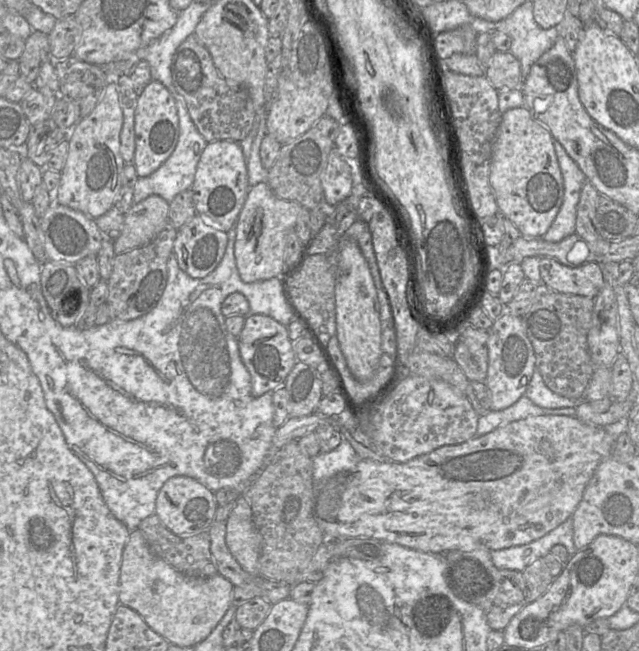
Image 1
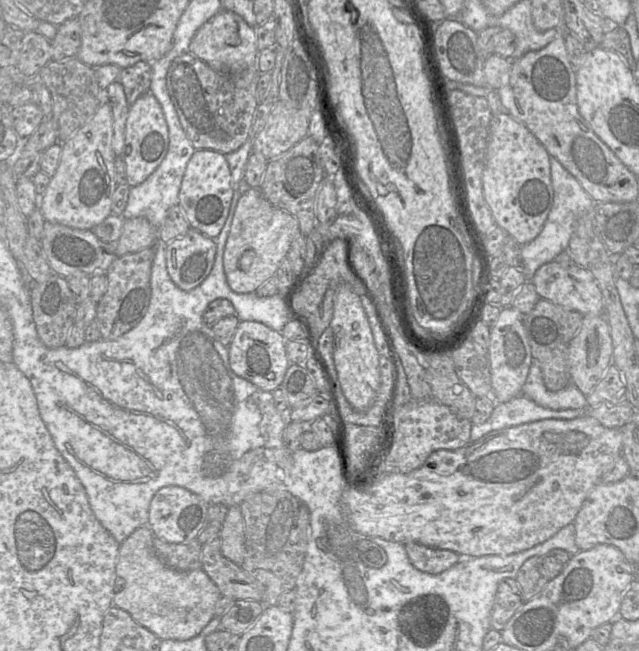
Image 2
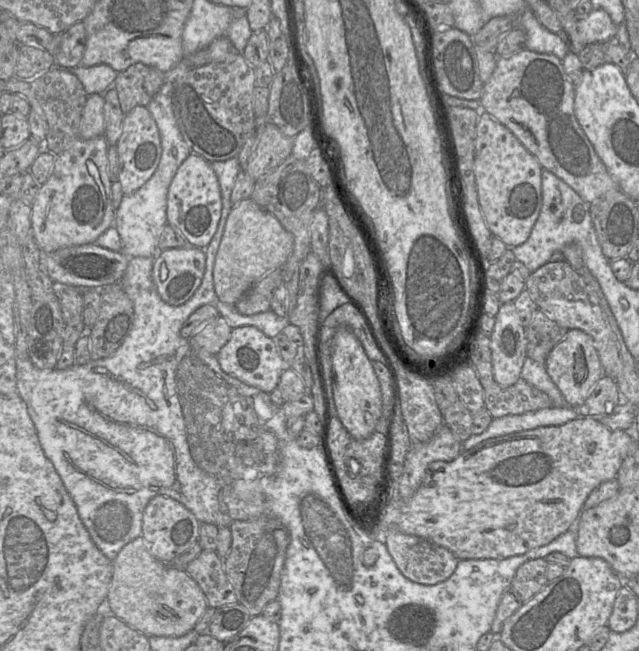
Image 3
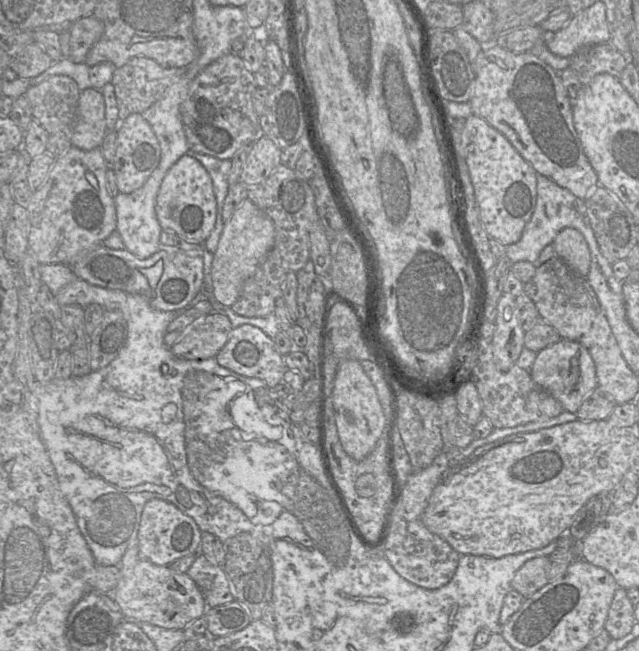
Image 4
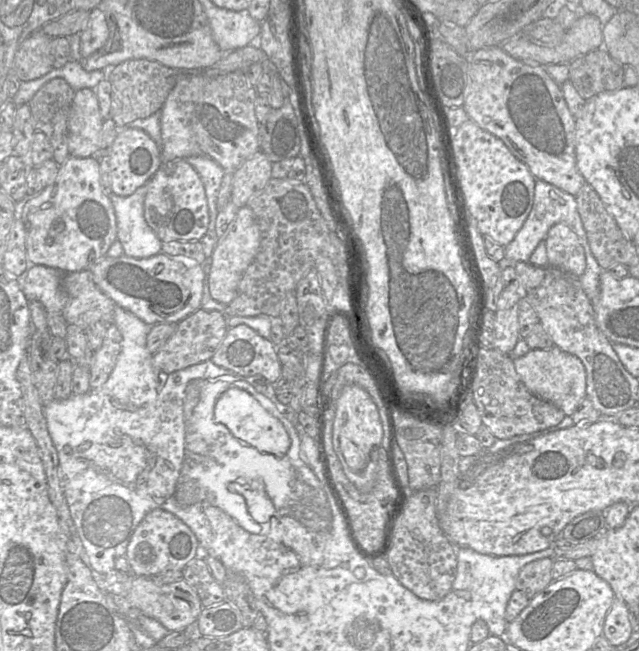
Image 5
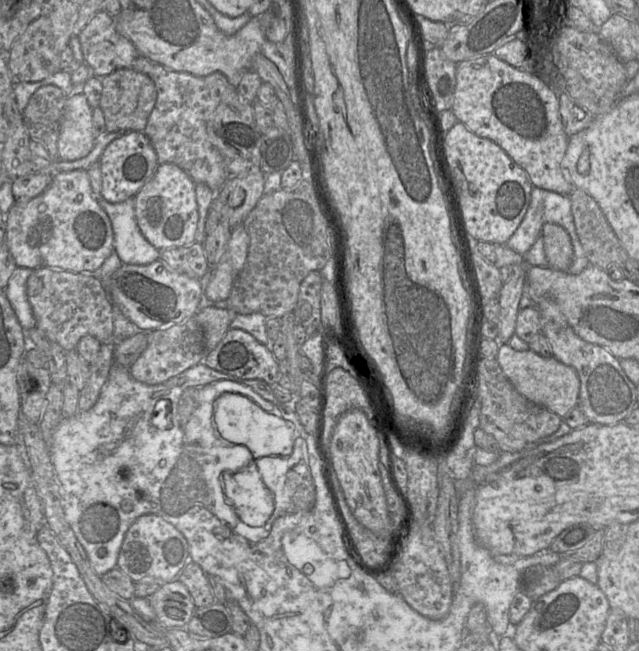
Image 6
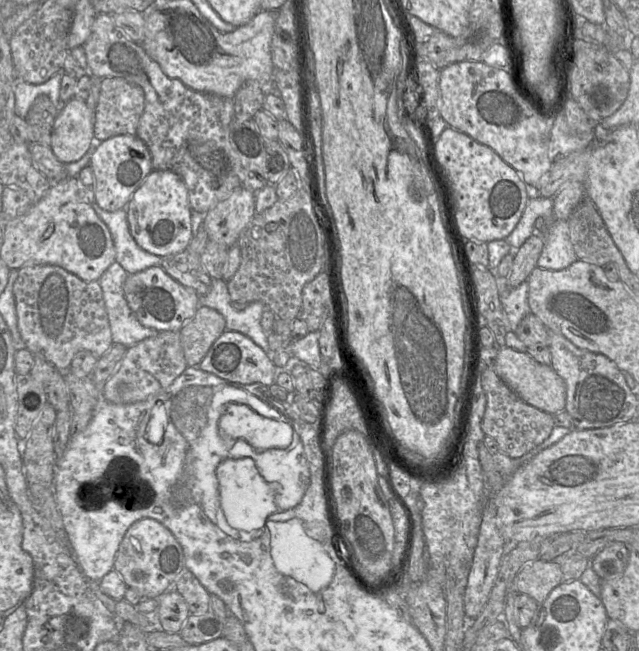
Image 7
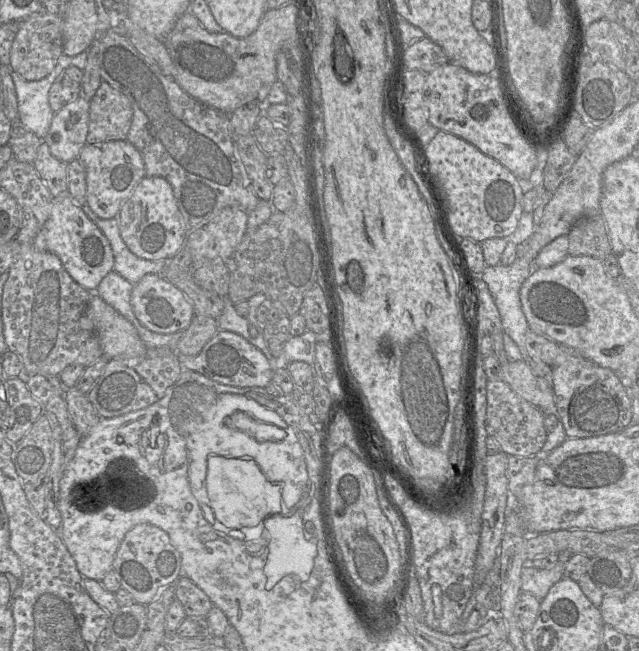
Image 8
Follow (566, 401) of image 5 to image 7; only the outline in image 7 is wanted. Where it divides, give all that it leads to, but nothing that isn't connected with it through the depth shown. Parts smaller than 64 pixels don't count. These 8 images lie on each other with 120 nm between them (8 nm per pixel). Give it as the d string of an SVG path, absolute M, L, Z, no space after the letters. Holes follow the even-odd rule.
M505 346L498 349L494 371L527 404L552 415L565 409L565 383L550 365L541 365L527 353L521 353Z

